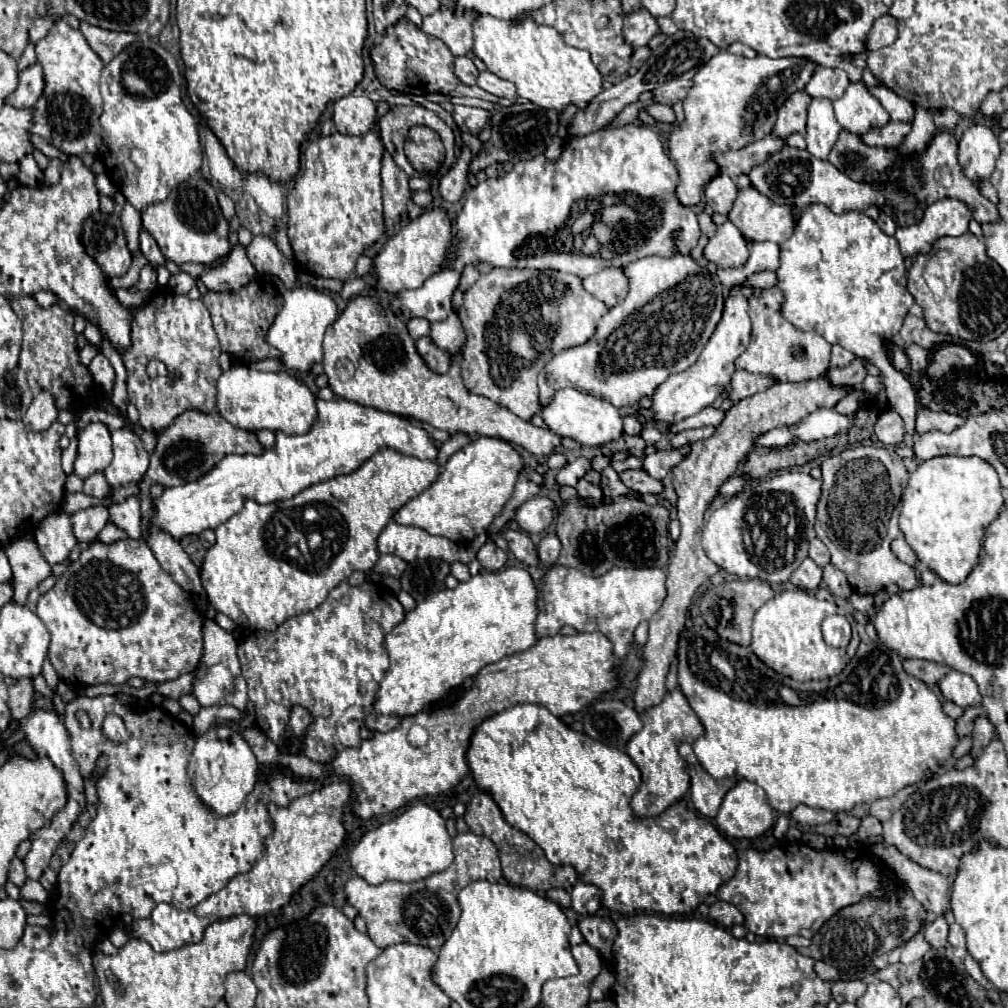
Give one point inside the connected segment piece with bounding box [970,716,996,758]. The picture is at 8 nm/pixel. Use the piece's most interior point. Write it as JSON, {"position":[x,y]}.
{"position":[983,733]}

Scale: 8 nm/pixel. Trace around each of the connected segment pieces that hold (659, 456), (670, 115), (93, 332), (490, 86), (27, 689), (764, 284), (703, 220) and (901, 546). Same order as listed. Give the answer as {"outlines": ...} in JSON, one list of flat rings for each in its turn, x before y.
{"outlines":[[[684,444,680,448,672,448,672,446,660,448,644,458,644,470,654,478,664,480,672,472,672,468,678,466,688,454,690,454,690,444]],[[652,104,652,106,644,108,644,110,646,110,646,112,650,112,650,114,652,114,652,118,654,118,654,120,658,120,658,122,668,122,668,124,672,124,672,122,676,120,674,110,672,110,672,108,662,108,662,104]],[[86,324,84,338,86,338,88,344,92,344,92,346,96,346,96,350,100,350,100,346,102,346,102,334,98,332,98,328,94,328,94,324]],[[488,70,478,74,478,86,480,86,482,90,494,94,494,96,500,96,500,98,510,98,510,100,516,100,516,98,518,98,518,96,516,96,516,88,514,88,512,82,502,80,502,78,498,78,496,74,492,74,492,72,488,72]],[[22,678,8,688,8,708,12,720,22,720,30,712,32,696,34,696,34,688,30,678]],[[764,271,753,274,744,282,744,286,754,286,762,289,767,289,775,286,778,282,776,273,774,271]],[[700,212,700,214,698,214,698,224,700,224,700,230,702,230,704,236,708,236,708,238,714,236,716,224,714,224,714,220,712,220,706,212]],[[898,538,898,540,894,540,894,542,896,542,896,546,894,546,896,556,898,556,902,562,910,564,912,568,916,568,916,564,918,564,918,556,916,556,914,550,906,544,906,540,904,540,904,538]]]}

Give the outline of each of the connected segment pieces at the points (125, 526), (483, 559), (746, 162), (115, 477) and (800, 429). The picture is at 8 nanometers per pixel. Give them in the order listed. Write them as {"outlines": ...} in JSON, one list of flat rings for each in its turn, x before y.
{"outlines":[[[128,498,122,504,114,504,110,510,110,522,116,524,120,530,124,530,130,538,138,540,142,538,142,516,140,516,140,500]],[[488,540,480,550,478,550,478,556,480,564,486,568,486,570,500,570,506,566,508,562,508,554,504,550,500,550,492,540]],[[766,136,762,140,756,140,752,144,748,144,746,148,740,148,738,152,726,152,726,154,718,154,714,156,714,160,718,160,720,170,728,176,738,176,738,174,750,174,750,170,758,164,764,164,768,160,768,156,780,152,784,148,786,140,778,138,778,136]],[[122,428,112,432,112,450,114,458,104,470,106,482,110,486,122,486,144,478,148,470,148,452,132,430]],[[818,408,804,420,790,426,794,438,802,442,814,442,832,438,836,434,846,434,854,426,854,416,840,414,836,408]]]}

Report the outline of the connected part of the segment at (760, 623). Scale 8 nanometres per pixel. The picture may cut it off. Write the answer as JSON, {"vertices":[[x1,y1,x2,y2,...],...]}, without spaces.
{"vertices":[[786,590,768,600,754,616,752,624,752,650,754,654,772,670,792,680,828,680,842,672,852,660,854,646,850,656,846,648,832,648,822,640,820,624,826,614,836,614,838,606,828,600,818,600,806,590]]}

